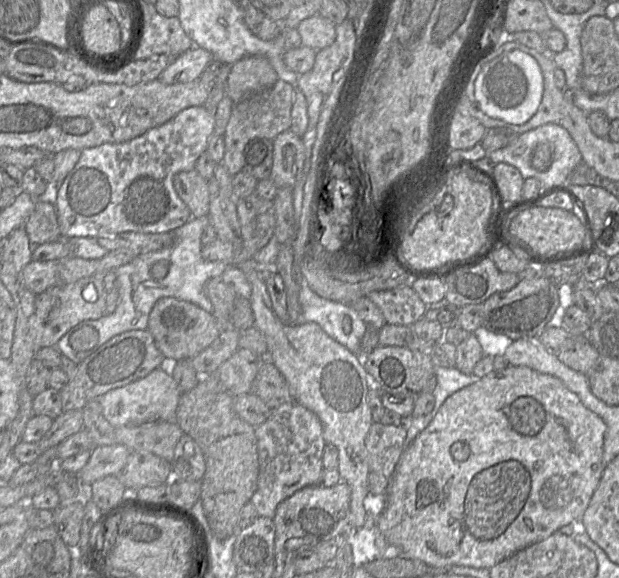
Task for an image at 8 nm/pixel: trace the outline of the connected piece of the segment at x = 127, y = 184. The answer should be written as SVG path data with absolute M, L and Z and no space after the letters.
M193 106L129 141L105 143L81 150L80 158L74 168L48 195L55 206L60 238L112 238L124 232L158 234L173 231L187 223L192 214L175 191L173 178L179 172L195 169L197 159L207 150L209 138L214 133L214 115L204 106Z

